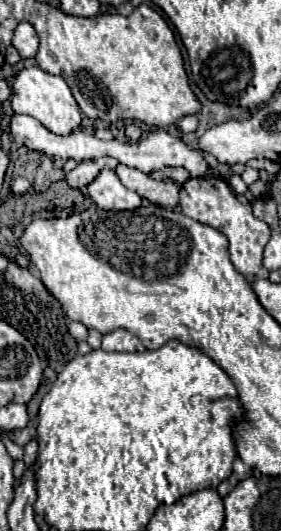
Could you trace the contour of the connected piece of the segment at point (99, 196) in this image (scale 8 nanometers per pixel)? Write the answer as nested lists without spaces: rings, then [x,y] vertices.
[[[104,168],[100,176],[88,184],[88,196],[94,200],[94,204],[100,210],[134,210],[140,206],[140,196],[132,190],[128,190],[116,176],[114,170]]]

